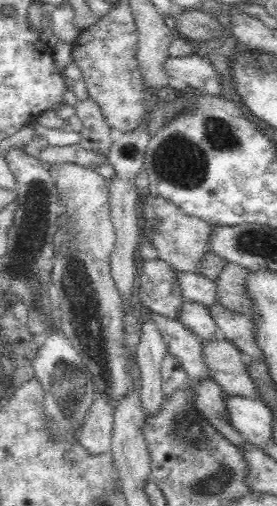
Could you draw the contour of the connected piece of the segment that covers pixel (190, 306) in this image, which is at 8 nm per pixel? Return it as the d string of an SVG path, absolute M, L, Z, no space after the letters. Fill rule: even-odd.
M184 301L179 309L181 309L181 312L177 314L177 320L185 324L191 332L195 333L205 343L214 341L221 336L211 311L205 305Z

